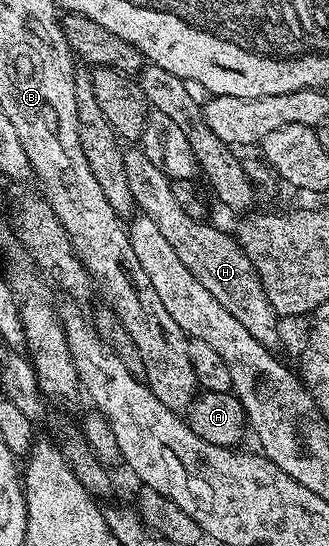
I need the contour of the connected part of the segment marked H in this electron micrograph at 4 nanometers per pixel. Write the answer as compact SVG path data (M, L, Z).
M132 147L125 152L124 170L130 183L130 195L136 201L136 209L143 216L154 219L158 231L162 231L194 279L198 279L198 283L202 283L202 287L206 287L206 291L210 291L210 295L214 295L214 299L218 299L218 303L222 303L222 307L226 307L226 311L230 311L230 315L234 315L234 319L238 319L238 323L242 323L242 327L246 327L246 331L258 339L258 343L275 347L280 341L280 329L276 326L278 316L263 290L255 267L233 234L223 233L200 221L204 219L197 219L185 211L178 204L178 199L174 199L172 181L158 167L154 167L154 163L150 163L150 159L146 159L139 148Z

